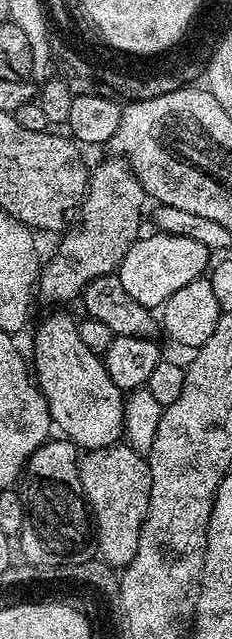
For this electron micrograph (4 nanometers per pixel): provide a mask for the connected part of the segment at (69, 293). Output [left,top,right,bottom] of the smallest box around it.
[39,156,147,302]

